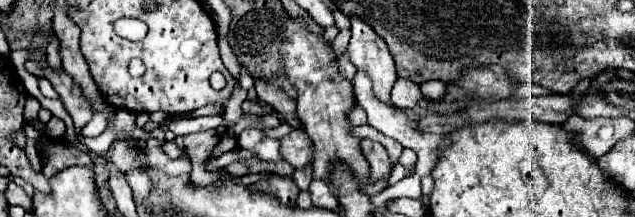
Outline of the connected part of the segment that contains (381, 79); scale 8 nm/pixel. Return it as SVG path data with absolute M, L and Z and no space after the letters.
M350 18L352 22L352 38L348 44L350 60L358 70L364 70L370 74L374 82L374 94L382 102L390 104L390 90L394 82L398 80L394 60L388 52L386 42L368 26L362 24L362 20Z

